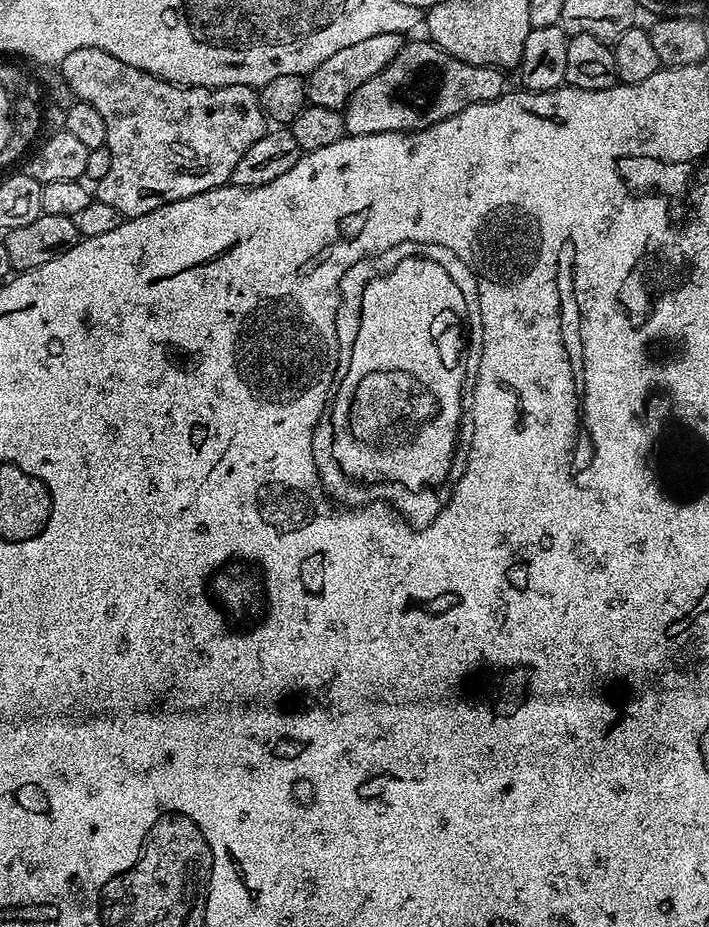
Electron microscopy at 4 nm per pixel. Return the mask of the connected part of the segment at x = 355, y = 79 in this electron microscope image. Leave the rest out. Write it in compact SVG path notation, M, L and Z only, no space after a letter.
M403 32L394 34L374 34L362 42L354 42L354 46L346 46L338 50L338 54L330 54L326 62L322 62L314 71L307 73L308 102L327 108L343 109L348 100L362 86L362 82L370 82L374 74L386 70L390 62L402 51L406 43L406 36Z

